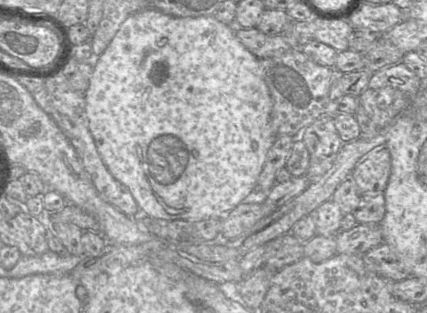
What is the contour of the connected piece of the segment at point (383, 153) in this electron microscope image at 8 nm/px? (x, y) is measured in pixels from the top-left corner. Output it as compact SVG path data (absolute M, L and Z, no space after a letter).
M380 146L359 159L350 177L362 193L384 192L390 172L390 152L386 146Z

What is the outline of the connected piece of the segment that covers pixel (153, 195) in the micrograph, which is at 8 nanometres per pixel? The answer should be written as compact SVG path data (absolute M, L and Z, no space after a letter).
M144 9L128 16L125 21L121 24L119 30L113 37L112 41L105 49L105 51L100 55L98 62L93 68L93 73L90 78L90 84L87 91L84 93L86 101L86 114L89 121L89 129L94 138L97 150L103 160L105 166L111 175L128 188L140 210L140 214L147 218L153 219L155 221L173 221L173 220L187 220L187 221L201 221L208 218L223 218L234 208L236 208L240 203L244 201L249 195L254 195L258 191L258 179L263 166L266 161L266 156L274 143L278 134L274 132L271 121L271 111L272 111L272 98L269 88L266 84L264 78L264 71L262 68L262 62L253 53L251 53L238 39L235 33L234 25L224 24L218 21L214 16L199 16L199 17L175 17L166 14L157 9Z

